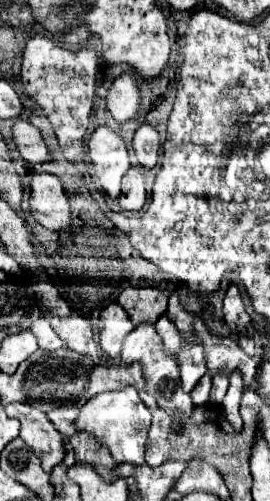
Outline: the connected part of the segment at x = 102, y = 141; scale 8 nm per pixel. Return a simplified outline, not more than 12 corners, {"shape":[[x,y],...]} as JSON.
{"shape":[[98,126],[88,142],[102,190],[118,198],[130,156],[118,130]]}

